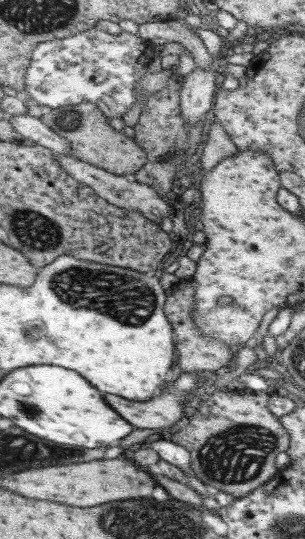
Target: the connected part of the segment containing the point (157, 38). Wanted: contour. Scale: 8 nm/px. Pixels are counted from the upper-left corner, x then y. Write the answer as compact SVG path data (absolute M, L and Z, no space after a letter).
M169 18L164 21L144 22L144 24L137 24L137 27L136 36L148 40L152 45L178 43L188 50L195 66L199 68L213 66L214 62L196 34L195 28L190 27L186 20L180 22L180 19Z

